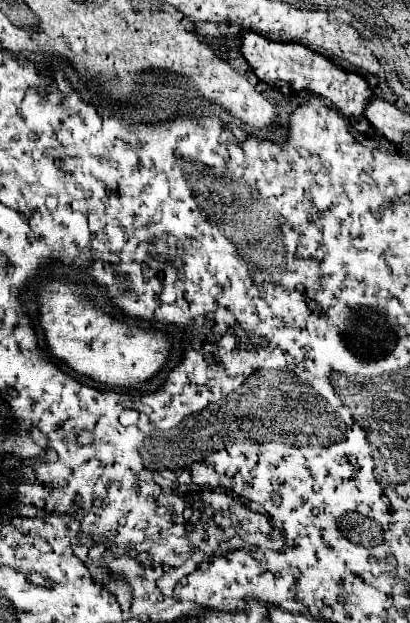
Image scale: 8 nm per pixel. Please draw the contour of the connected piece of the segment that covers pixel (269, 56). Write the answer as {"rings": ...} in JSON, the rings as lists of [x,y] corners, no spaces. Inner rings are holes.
{"rings":[[[244,31],[238,37],[238,51],[246,57],[252,71],[268,85],[280,89],[284,95],[288,95],[290,91],[302,91],[302,89],[314,95],[320,95],[328,99],[350,121],[350,125],[356,131],[372,135],[372,127],[364,117],[364,105],[368,105],[368,101],[372,99],[372,91],[360,75],[340,69],[330,59],[310,51],[308,47],[302,47],[298,43],[274,43],[252,31]]]}

